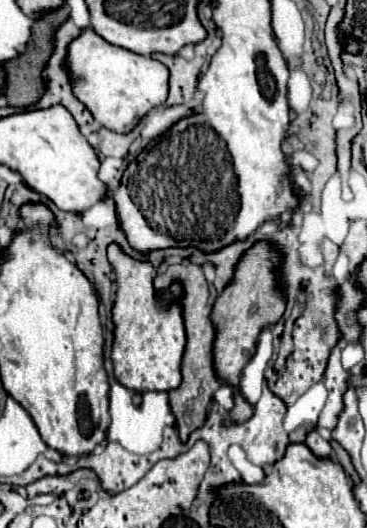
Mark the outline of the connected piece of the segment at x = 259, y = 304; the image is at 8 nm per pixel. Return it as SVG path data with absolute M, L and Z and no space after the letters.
M257 242L241 258L241 262L237 264L233 282L217 296L217 300L213 304L211 320L213 320L215 332L217 332L215 342L213 342L213 360L215 360L217 376L233 388L235 406L229 414L229 420L233 424L245 422L253 414L251 404L239 392L241 372L243 372L245 364L249 362L249 358L255 354L257 340L259 340L259 334L263 332L263 328L277 324L277 320L285 312L285 296L281 290L277 290L277 274L273 272L273 270L277 270L279 260L281 260L279 252L269 242Z

